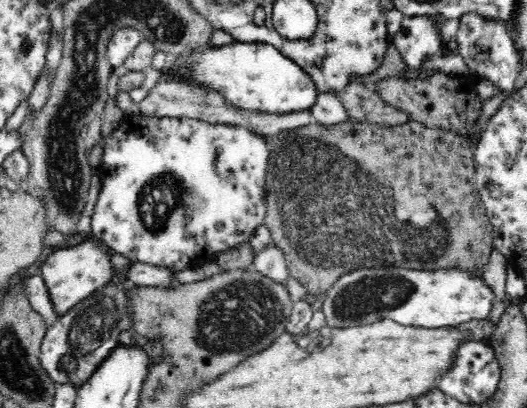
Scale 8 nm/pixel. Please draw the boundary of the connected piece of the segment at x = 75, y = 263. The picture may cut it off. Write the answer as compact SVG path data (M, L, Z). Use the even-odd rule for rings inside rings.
M93 235L81 244L64 248L64 250L56 250L46 258L46 264L41 266L41 275L48 285L52 301L60 316L92 297L98 293L98 290L105 288L114 280L114 276L116 276L116 268L112 262L114 254L116 251L104 239L96 238Z

